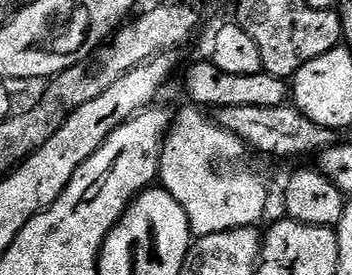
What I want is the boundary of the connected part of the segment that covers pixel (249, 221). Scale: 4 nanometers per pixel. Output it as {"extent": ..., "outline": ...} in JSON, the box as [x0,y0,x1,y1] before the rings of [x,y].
{"extent":[158,105,269,237],"outline":[[[186,105],[186,106],[187,107],[183,108],[178,113],[178,115],[176,113],[176,115],[174,116],[174,119],[172,120],[172,123],[170,124],[170,130],[169,130],[169,132],[166,133],[166,136],[165,136],[164,147],[161,149],[160,171],[158,173],[158,176],[159,176],[159,181],[160,181],[160,184],[162,185],[162,188],[165,188],[168,191],[168,193],[172,195],[172,197],[175,199],[175,201],[178,202],[181,207],[183,207],[183,211],[187,215],[190,232],[194,236],[198,237],[198,236],[205,236],[207,234],[218,234],[219,231],[227,231],[227,230],[231,230],[231,229],[245,229],[245,228],[252,228],[253,226],[256,226],[258,224],[257,221],[264,215],[264,213],[267,209],[267,201],[269,199],[269,187],[267,185],[266,177],[261,175],[257,171],[254,172],[251,169],[250,165],[247,163],[247,155],[249,155],[248,148],[247,148],[247,146],[245,146],[244,143],[242,143],[242,141],[237,136],[231,134],[231,132],[229,132],[229,131],[223,131],[223,129],[221,127],[216,125],[216,122],[210,116],[208,118],[204,114],[206,112],[202,108],[199,108],[198,106],[194,106],[194,105]]]}

